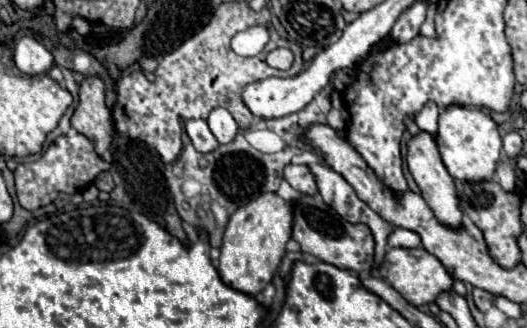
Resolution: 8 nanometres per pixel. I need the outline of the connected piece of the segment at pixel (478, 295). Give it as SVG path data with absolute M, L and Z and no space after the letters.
M473 288L473 300L475 300L475 306L481 310L481 312L487 312L491 306L493 306L493 300L495 296L487 290L481 290L481 288Z

